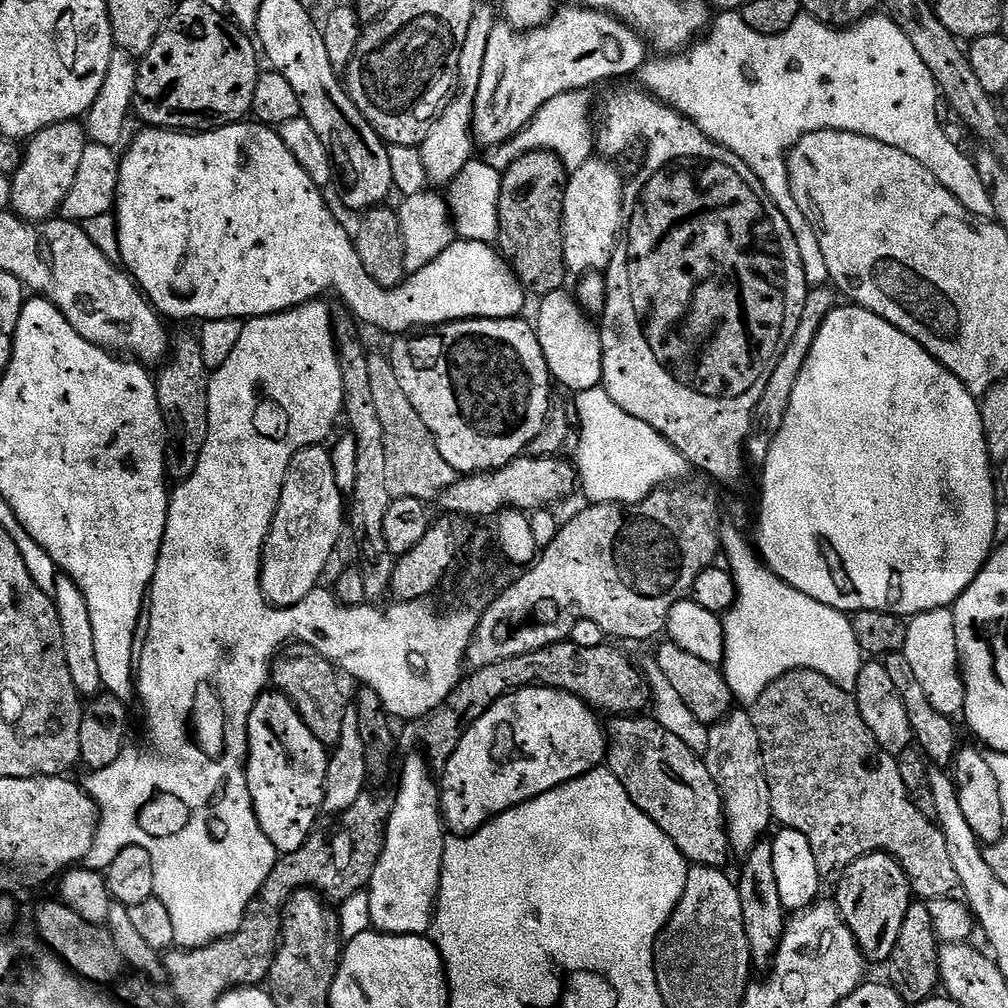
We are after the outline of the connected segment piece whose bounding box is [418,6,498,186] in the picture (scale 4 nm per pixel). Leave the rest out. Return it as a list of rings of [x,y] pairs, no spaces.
[[[477,6],[470,18],[470,30],[466,30],[466,42],[462,42],[462,54],[458,54],[458,87],[456,95],[442,110],[442,114],[430,126],[426,138],[419,144],[422,166],[426,168],[427,183],[448,186],[467,163],[474,158],[472,118],[474,98],[478,98],[478,82],[482,82],[482,65],[486,63],[486,42],[490,42],[490,30],[498,23],[495,7]]]

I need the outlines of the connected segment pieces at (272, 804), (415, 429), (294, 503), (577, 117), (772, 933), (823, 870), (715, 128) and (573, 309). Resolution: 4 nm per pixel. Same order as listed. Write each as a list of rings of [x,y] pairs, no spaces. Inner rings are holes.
[[[266,690],[260,695],[248,723],[246,767],[252,805],[277,853],[298,850],[317,827],[316,819],[324,807],[329,755],[329,749],[314,738],[289,696],[280,690]]]
[[[369,355],[370,386],[374,389],[374,403],[378,406],[378,418],[382,418],[384,427],[384,445],[386,446],[386,475],[390,481],[390,494],[413,496],[425,502],[432,502],[445,492],[458,478],[458,474],[442,458],[436,445],[436,439],[426,430],[426,422],[418,418],[418,410],[402,394],[402,386],[398,386],[398,374],[394,374],[394,366],[387,355]]]
[[[309,446],[301,450],[290,462],[286,482],[282,486],[282,498],[278,502],[278,510],[272,519],[272,528],[268,532],[268,537],[264,543],[264,557],[260,560],[260,589],[273,604],[281,607],[288,607],[291,604],[302,602],[321,583],[320,575],[328,568],[328,559],[332,556],[332,551],[336,548],[336,543],[340,540],[340,531],[346,528],[346,496],[338,488],[338,478],[334,478],[334,466],[332,465],[332,453],[324,446]]]
[[[587,91],[567,92],[558,94],[558,98],[550,98],[530,123],[512,140],[499,144],[487,153],[486,161],[494,168],[505,169],[512,165],[518,158],[522,158],[527,152],[553,152],[564,163],[569,173],[578,170],[586,161],[593,159],[594,149],[598,144],[598,136],[592,132],[592,120],[588,117]]]
[[[771,843],[756,844],[754,850],[750,850],[750,854],[743,857],[741,864],[744,865],[740,868],[740,876],[738,875],[738,887],[742,898],[742,922],[746,922],[746,938],[750,942],[752,963],[757,969],[767,969],[770,962],[775,960],[780,940],[786,931],[786,911],[782,904],[781,895],[778,894],[777,875],[774,874],[774,850]]]
[[[799,668],[797,672],[788,672],[782,678],[770,682],[770,686],[766,686],[766,690],[762,690],[759,698],[750,705],[750,711],[754,726],[758,730],[760,749],[766,770],[766,782],[770,786],[770,802],[772,803],[772,815],[775,823],[785,828],[793,828],[806,836],[806,841],[810,842],[810,849],[813,850],[821,881],[839,881],[844,871],[858,858],[862,858],[871,852],[884,852],[888,856],[893,856],[900,863],[902,870],[908,875],[908,881],[912,883],[913,893],[921,901],[927,902],[938,898],[964,900],[962,881],[958,878],[958,870],[954,870],[952,859],[950,859],[950,849],[946,846],[946,838],[942,834],[940,825],[923,817],[921,811],[911,801],[910,794],[907,793],[906,785],[902,782],[899,773],[897,757],[890,755],[886,750],[882,750],[882,746],[878,746],[874,734],[870,734],[870,726],[866,726],[866,721],[862,719],[862,710],[858,710],[855,695],[849,689],[838,686],[833,680],[814,670]]]
[[[724,10],[717,16],[720,17],[711,21],[706,35],[683,52],[656,58],[660,60],[649,59],[638,73],[639,83],[643,91],[681,112],[694,122],[694,126],[698,126],[698,130],[702,130],[706,138],[730,150],[742,158],[750,170],[754,170],[774,206],[778,206],[786,222],[790,222],[809,285],[829,283],[826,258],[822,258],[822,249],[810,222],[806,222],[806,214],[802,214],[802,210],[798,210],[798,202],[794,202],[786,159],[793,146],[806,134],[814,134],[818,130],[842,130],[886,142],[886,146],[894,146],[894,150],[902,150],[902,154],[910,154],[910,158],[922,162],[922,166],[926,166],[926,170],[930,170],[930,174],[934,174],[934,178],[938,178],[938,182],[946,186],[958,202],[962,202],[971,216],[994,217],[994,202],[988,187],[982,178],[978,178],[975,159],[967,156],[940,125],[942,97],[932,71],[926,62],[922,62],[918,50],[914,50],[914,42],[906,38],[891,16],[873,14],[850,28],[831,28],[810,15],[801,14],[790,30],[777,36],[763,36],[750,30],[743,15],[736,10]]]
[[[568,290],[551,292],[539,304],[534,327],[553,381],[559,387],[561,384],[562,387],[569,388],[572,394],[599,389],[604,379],[602,342],[600,329],[594,323],[593,317],[581,308],[575,295]]]

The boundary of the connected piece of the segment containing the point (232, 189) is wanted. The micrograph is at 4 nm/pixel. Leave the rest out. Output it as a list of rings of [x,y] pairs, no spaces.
[[[241,122],[238,124],[225,124],[223,126],[213,127],[211,130],[169,130],[166,128],[149,128],[145,127],[144,132],[140,132],[132,140],[132,145],[129,146],[125,152],[122,152],[120,156],[120,173],[118,174],[118,190],[116,191],[116,206],[114,209],[114,217],[116,216],[116,244],[120,247],[119,259],[122,261],[123,267],[126,269],[129,276],[132,277],[136,282],[137,288],[148,297],[153,308],[160,313],[161,317],[176,318],[178,320],[196,320],[195,322],[203,322],[205,320],[217,320],[218,318],[234,318],[235,320],[247,321],[253,316],[273,316],[275,312],[287,312],[290,308],[297,308],[299,304],[309,304],[312,300],[320,300],[323,297],[323,292],[328,292],[333,288],[338,295],[344,299],[344,304],[349,313],[361,325],[369,324],[372,328],[381,328],[384,332],[396,332],[392,334],[408,334],[413,330],[423,329],[425,326],[439,326],[441,324],[451,324],[454,320],[511,320],[519,317],[520,312],[524,308],[524,296],[526,297],[526,289],[521,284],[519,278],[516,276],[516,271],[512,268],[511,264],[508,263],[507,259],[491,243],[484,243],[482,241],[470,241],[456,238],[452,241],[452,244],[448,249],[443,250],[442,254],[438,254],[436,258],[428,265],[423,266],[417,272],[405,275],[404,281],[396,288],[383,288],[378,286],[378,282],[374,282],[374,278],[370,278],[370,274],[366,274],[366,266],[362,266],[362,258],[358,258],[358,250],[356,249],[353,237],[350,232],[347,232],[342,225],[336,221],[334,213],[328,209],[328,204],[324,201],[325,193],[321,189],[316,187],[315,182],[310,178],[310,174],[306,174],[306,170],[302,170],[302,166],[298,166],[298,158],[294,158],[294,154],[290,154],[290,150],[286,150],[286,142],[282,142],[279,131],[275,127],[261,124],[259,122]]]

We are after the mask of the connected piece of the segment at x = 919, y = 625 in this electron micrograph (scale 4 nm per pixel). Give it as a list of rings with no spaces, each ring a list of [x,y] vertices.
[[[939,608],[924,611],[913,617],[907,625],[906,646],[902,654],[910,662],[913,672],[922,682],[926,698],[929,699],[934,710],[938,710],[944,716],[959,715],[965,704],[965,684],[951,609]]]

